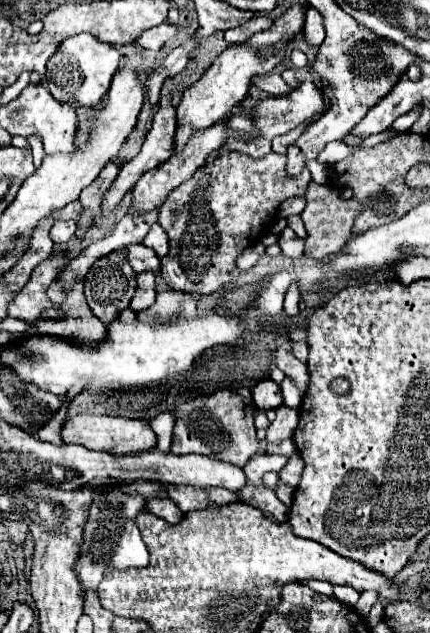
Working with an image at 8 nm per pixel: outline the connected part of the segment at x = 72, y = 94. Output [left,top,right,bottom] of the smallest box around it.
[46,33,120,107]

